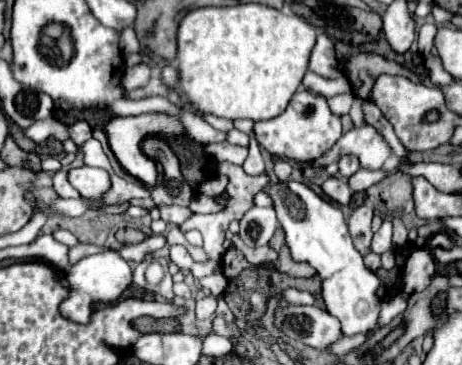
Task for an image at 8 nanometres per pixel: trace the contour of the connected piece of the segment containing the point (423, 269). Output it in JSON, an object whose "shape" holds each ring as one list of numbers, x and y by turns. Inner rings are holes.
{"shape":[[431,245,415,249,403,269,403,291,407,295,423,291,431,283,433,275,435,275,435,259,431,255]]}

